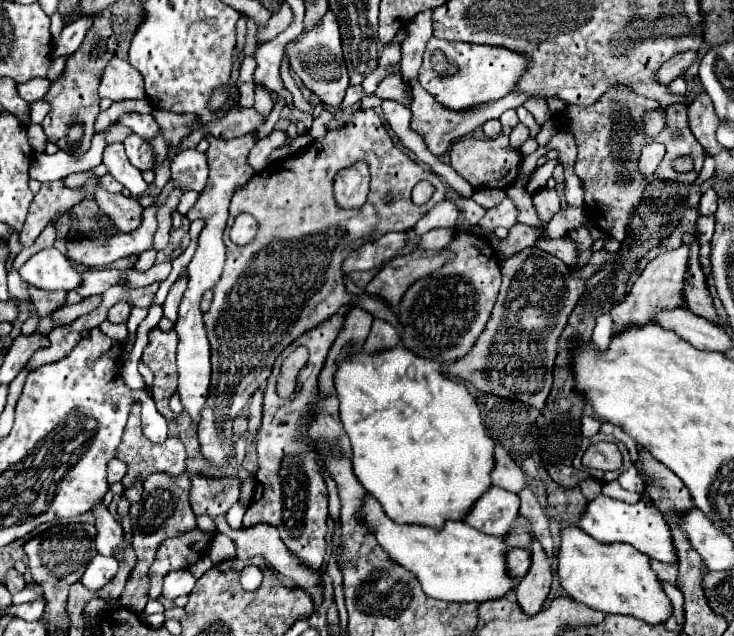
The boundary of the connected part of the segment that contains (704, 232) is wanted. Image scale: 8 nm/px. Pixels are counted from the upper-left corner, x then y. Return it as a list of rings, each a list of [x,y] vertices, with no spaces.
[[[700,216],[696,222],[696,230],[700,234],[700,262],[706,274],[710,274],[710,238],[714,234],[714,216]]]

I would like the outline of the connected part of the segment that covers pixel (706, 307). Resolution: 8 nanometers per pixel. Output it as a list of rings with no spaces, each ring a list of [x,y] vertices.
[[[690,234],[684,236],[684,244],[690,246],[690,266],[688,266],[688,278],[686,278],[686,306],[694,312],[700,314],[702,318],[718,324],[718,314],[714,308],[714,302],[710,298],[710,290],[706,284],[706,276],[700,268],[698,262],[698,240]]]

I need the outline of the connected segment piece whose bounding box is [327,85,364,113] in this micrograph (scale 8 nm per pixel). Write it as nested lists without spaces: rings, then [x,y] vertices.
[[[350,85],[346,91],[346,96],[342,102],[342,104],[338,107],[332,107],[327,105],[327,110],[331,113],[337,113],[338,111],[345,109],[356,102],[361,101],[364,97],[364,92],[362,92],[361,85]]]

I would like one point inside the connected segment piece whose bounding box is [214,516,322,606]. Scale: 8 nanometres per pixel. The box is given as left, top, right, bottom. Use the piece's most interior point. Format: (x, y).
(262, 540)

